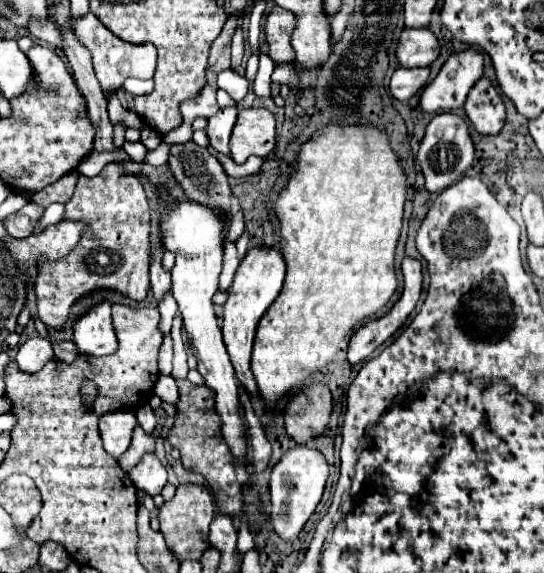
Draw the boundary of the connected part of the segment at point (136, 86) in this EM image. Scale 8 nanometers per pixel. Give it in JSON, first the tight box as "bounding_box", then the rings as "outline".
{"bounding_box":[124,78,154,96],"outline":[[[130,78],[128,82],[124,82],[124,90],[134,94],[134,96],[144,96],[144,94],[150,94],[154,90],[154,80],[134,80]]]}

